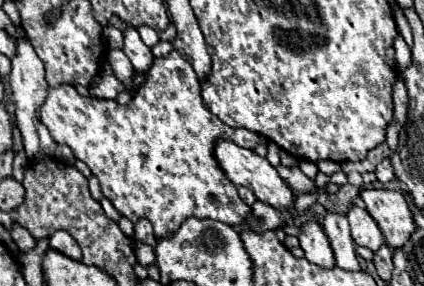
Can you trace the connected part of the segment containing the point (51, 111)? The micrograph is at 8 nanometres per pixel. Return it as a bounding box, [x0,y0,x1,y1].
[40,51,264,239]

